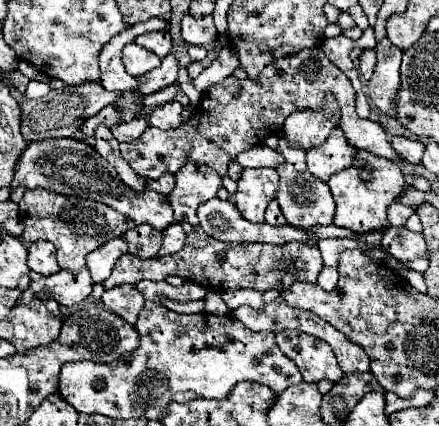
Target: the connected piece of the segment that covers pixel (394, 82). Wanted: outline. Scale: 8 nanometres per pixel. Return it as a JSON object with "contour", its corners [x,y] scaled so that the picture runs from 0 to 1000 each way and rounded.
{"contour":[[[882,89],[854,108],[854,122],[859,122],[859,150],[836,197],[841,230],[868,263],[895,272],[891,244],[909,211],[909,155],[918,122],[904,108],[891,108]]]}

